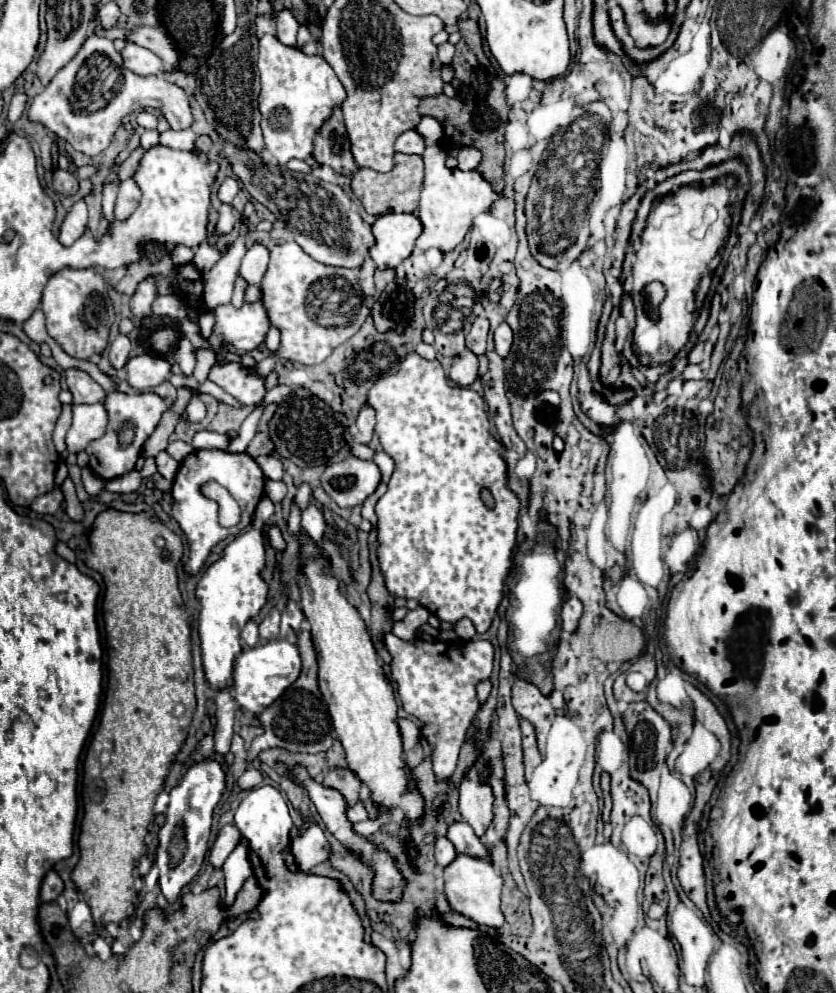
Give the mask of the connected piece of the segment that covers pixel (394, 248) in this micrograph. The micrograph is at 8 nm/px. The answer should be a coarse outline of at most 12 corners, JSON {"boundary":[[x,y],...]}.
{"boundary":[[414,214],[376,218],[370,258],[380,270],[396,268],[422,234]]}

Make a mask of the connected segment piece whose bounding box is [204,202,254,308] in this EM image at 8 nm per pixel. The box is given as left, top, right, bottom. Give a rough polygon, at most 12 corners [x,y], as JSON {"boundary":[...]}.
{"boundary":[[242,210],[230,252],[204,274],[204,302],[230,302],[234,278],[248,248],[248,218]]}

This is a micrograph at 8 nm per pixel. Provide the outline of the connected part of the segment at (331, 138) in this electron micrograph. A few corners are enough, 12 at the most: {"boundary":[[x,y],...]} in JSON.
{"boundary":[[340,108],[316,132],[314,158],[338,174],[358,170]]}

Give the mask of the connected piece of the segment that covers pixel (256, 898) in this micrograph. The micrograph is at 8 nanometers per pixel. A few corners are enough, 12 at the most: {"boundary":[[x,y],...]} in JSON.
{"boundary":[[248,878],[236,896],[232,914],[256,910],[262,898],[256,878]]}

